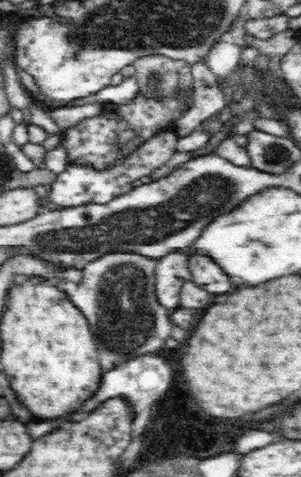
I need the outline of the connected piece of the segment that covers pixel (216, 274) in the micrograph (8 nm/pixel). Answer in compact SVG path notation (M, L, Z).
M189 258L187 260L188 269L193 276L192 280L199 288L211 292L211 294L223 294L229 292L229 276L225 276L212 259Z

